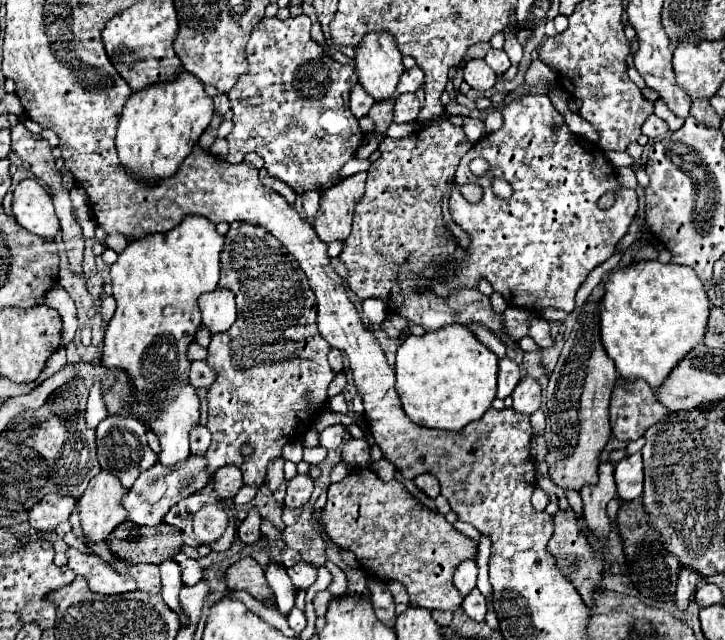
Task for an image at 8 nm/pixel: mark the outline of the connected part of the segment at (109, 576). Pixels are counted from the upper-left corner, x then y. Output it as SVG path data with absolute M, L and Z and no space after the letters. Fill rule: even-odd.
M68 548L66 556L68 556L68 568L84 576L92 592L122 594L122 592L136 590L136 580L128 576L120 576L116 568L112 568L110 564L104 564L104 560L100 560L94 554L84 554L76 548Z

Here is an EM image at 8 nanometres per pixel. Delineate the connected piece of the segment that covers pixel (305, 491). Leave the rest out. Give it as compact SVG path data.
M296 474L288 482L284 506L288 506L288 508L302 508L310 500L312 488L314 488L314 482L312 482L312 478L308 474Z

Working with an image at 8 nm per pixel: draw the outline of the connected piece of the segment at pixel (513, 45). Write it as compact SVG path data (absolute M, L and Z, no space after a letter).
M514 20L510 22L510 26L504 32L505 43L503 46L504 51L507 53L512 65L518 65L523 56L523 46L516 39L516 32L514 32Z

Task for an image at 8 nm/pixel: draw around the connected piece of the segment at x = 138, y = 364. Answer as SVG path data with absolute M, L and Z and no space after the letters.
M186 216L184 224L164 234L150 234L140 240L132 240L110 268L116 312L106 328L102 366L108 370L122 370L134 386L134 396L138 402L158 404L158 414L140 414L142 420L160 440L162 456L160 462L178 464L190 456L188 434L200 418L200 398L196 390L188 384L190 360L186 358L188 346L194 342L196 328L202 322L198 310L198 298L204 292L214 292L220 278L220 252L224 248L224 238L216 232L216 224L204 216Z

